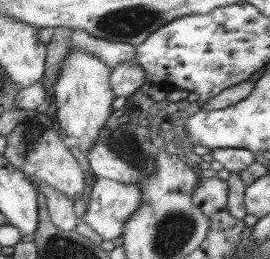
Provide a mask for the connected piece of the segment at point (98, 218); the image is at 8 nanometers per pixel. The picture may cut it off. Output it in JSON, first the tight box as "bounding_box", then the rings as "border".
{"bounding_box":[79,177,140,240],"border":[[[98,177],[79,222],[88,224],[101,240],[112,240],[120,236],[123,222],[138,208],[140,197],[135,184]]]}

